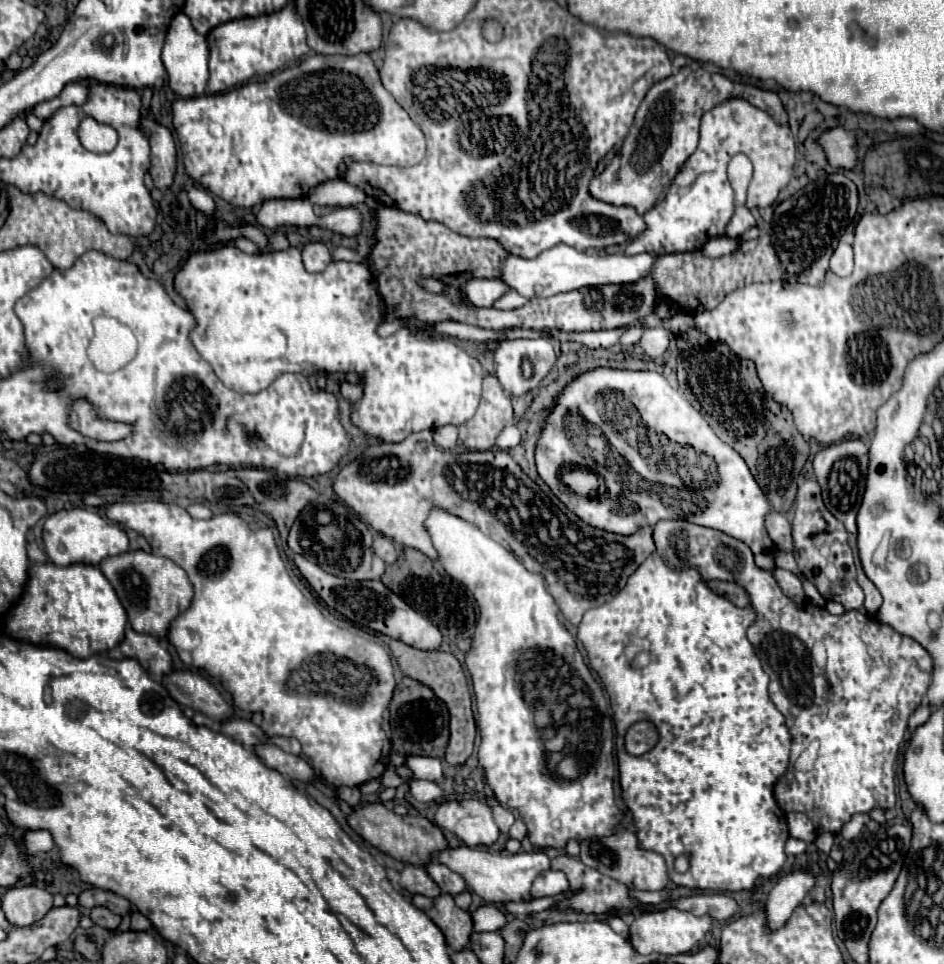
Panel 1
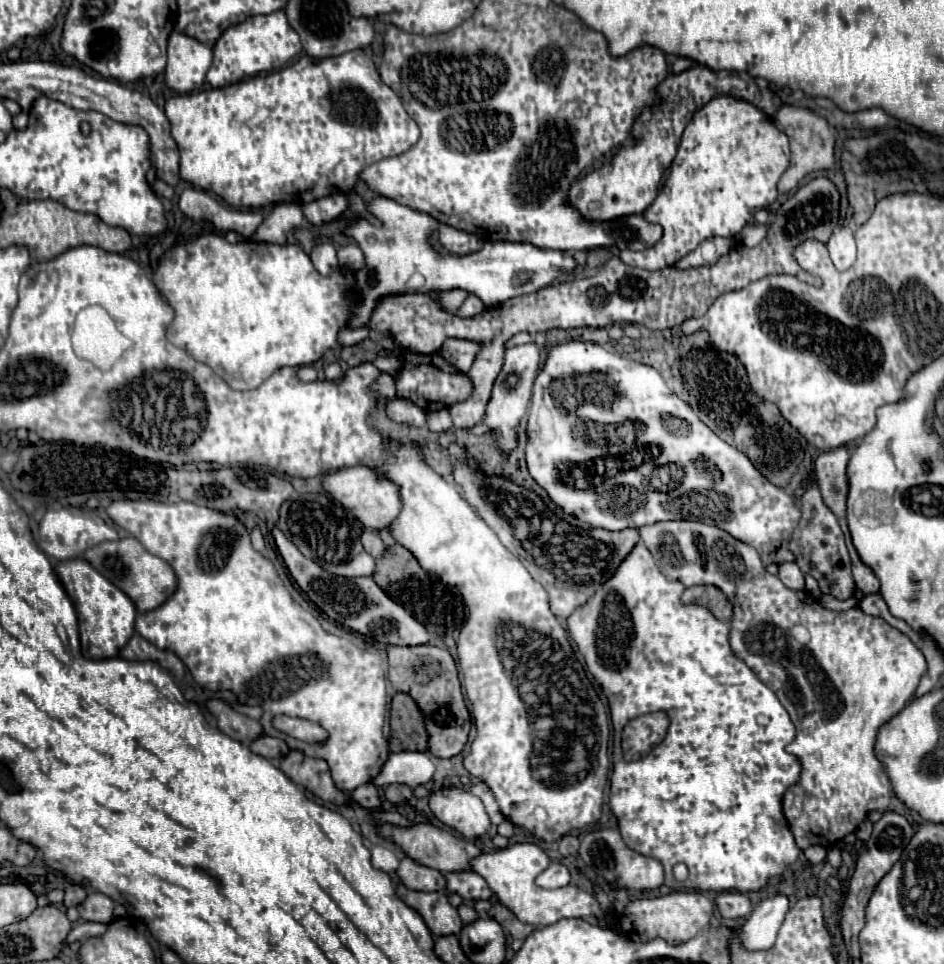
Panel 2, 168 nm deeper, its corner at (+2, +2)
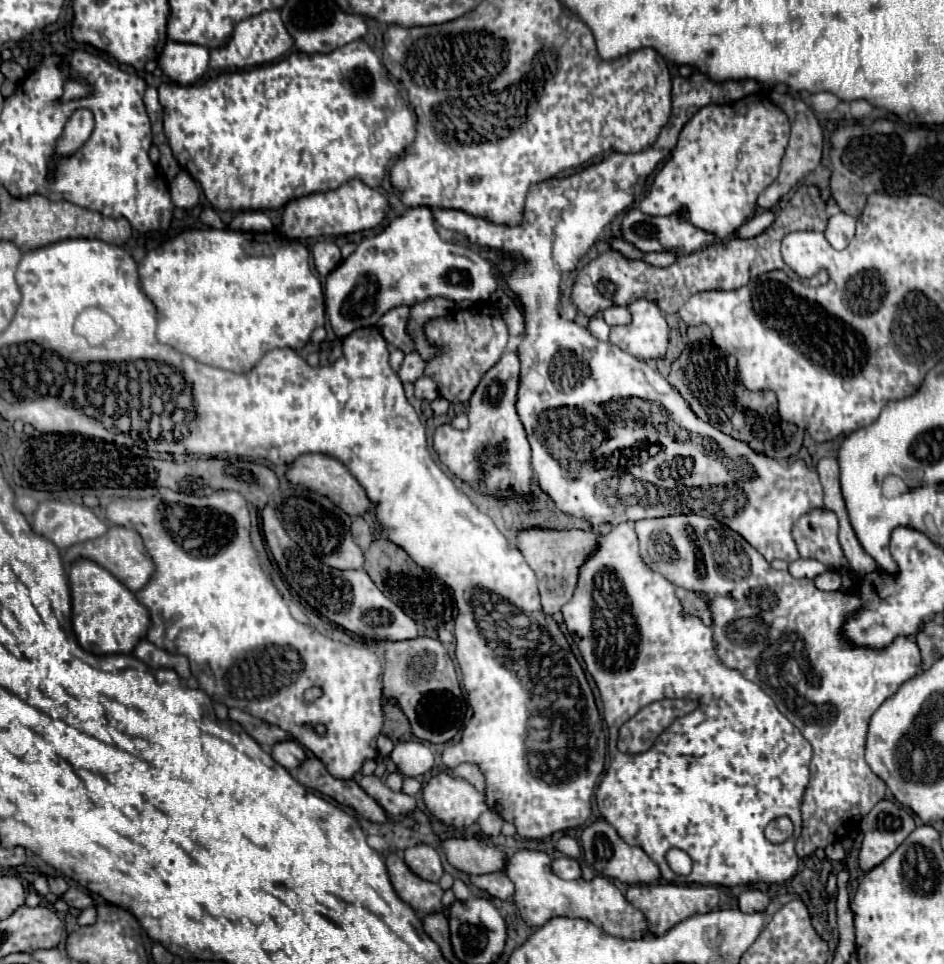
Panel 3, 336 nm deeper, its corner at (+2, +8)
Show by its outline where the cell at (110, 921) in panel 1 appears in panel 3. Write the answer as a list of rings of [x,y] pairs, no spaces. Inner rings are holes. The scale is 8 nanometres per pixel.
[[[71,887],[61,899],[63,899],[67,905],[69,905],[69,901],[71,901],[71,905],[73,905],[75,909],[79,909],[79,911],[83,911],[83,909],[87,909],[87,907],[97,907],[97,901],[95,901],[87,891],[83,891],[83,889],[79,889],[79,887]]]

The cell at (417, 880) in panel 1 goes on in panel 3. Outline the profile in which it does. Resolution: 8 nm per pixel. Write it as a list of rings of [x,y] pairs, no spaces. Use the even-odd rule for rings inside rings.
[[[415,845],[415,847],[409,847],[403,855],[407,867],[421,879],[425,881],[433,881],[437,883],[443,875],[443,865],[441,865],[441,859],[437,855],[437,851],[429,845]]]

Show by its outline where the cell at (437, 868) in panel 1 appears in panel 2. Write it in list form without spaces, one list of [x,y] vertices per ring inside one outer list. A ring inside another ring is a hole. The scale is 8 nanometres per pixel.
[[[461,871],[447,875],[447,891],[459,893],[463,899],[493,899],[493,891],[487,881],[475,871]]]

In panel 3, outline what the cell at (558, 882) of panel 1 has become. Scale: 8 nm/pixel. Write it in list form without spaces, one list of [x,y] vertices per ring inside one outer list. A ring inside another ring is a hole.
[[[557,857],[553,859],[551,867],[553,867],[553,873],[561,879],[579,879],[581,877],[581,867],[571,857]]]

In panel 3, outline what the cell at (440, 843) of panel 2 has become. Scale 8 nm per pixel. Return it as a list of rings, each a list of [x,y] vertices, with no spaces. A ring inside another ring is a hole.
[[[449,837],[441,845],[449,865],[465,871],[467,875],[483,875],[503,869],[505,853],[487,845],[485,841],[477,841],[473,837]]]

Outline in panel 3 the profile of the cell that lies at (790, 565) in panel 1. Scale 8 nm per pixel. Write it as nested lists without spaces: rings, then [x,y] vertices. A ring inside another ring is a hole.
[[[825,572],[814,579],[815,586],[822,591],[836,591],[842,588],[842,578],[836,572]]]

